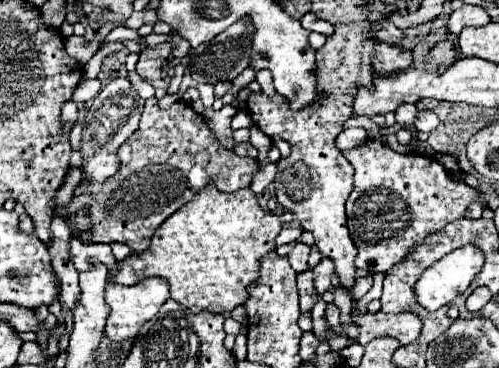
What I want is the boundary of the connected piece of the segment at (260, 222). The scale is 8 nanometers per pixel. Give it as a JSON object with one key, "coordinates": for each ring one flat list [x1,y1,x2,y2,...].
{"coordinates":[[207,184,207,188,197,192,191,202,187,202,183,208,179,208,175,214,171,214,155,230,155,236,153,236,147,252,141,252,141,254,133,252,121,262,115,262,113,254,109,252,109,258,103,264,115,276,117,284,137,284,143,278,161,276,171,286,171,298,175,302,179,302,181,306,189,308,191,312,209,310,215,314,223,314,247,300,245,288,259,278,259,274,257,274,259,260,267,252,275,250,275,236,279,232,281,232,279,216,261,210,251,188,243,188,239,192,225,194,225,192,219,192,215,188,215,184]]}

